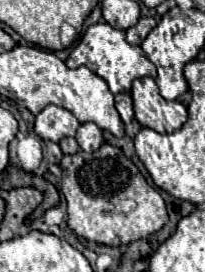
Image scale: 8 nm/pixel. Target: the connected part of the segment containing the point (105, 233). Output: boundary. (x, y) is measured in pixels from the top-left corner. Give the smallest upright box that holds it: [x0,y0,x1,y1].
[61,143,167,245]

